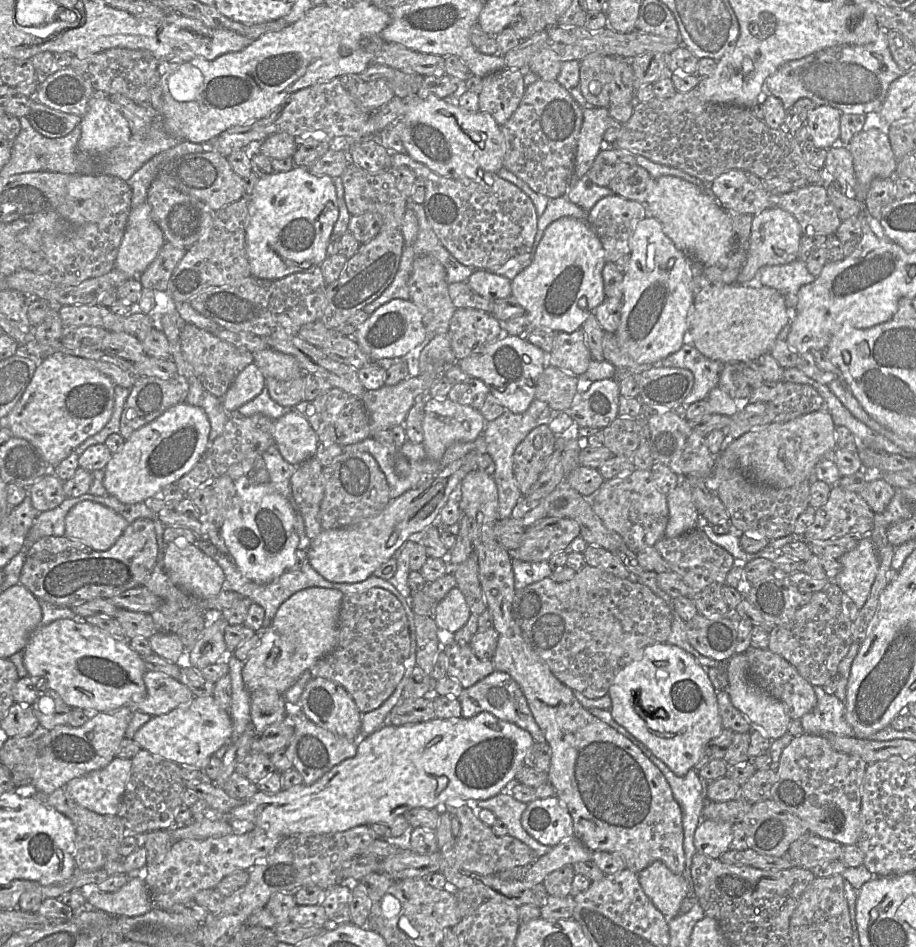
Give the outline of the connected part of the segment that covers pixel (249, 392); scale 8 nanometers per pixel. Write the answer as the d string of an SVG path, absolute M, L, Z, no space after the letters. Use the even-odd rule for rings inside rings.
M254 362L245 367L235 378L222 398L222 405L229 414L258 396L266 386L266 377Z

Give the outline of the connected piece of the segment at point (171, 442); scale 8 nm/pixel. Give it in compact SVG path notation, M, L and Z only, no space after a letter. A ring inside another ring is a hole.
M186 402L177 404L165 411L158 418L135 430L125 440L123 446L112 455L104 468L103 485L110 496L125 504L145 502L159 494L165 487L176 483L188 473L197 462L203 459L208 449L211 425L205 412Z

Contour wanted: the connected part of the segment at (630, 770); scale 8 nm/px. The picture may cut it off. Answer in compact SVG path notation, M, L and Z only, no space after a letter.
M480 470L469 472L461 482L461 492L460 509L471 521L473 552L478 557L481 589L486 608L493 617L493 627L498 633L498 645L491 661L495 670L509 674L519 684L551 749L548 783L554 787L556 796L572 817L574 837L590 851L621 855L626 867L636 874L653 862L661 861L671 872L682 875L685 870L682 814L664 775L630 740L594 717L578 702L573 690L557 679L547 664L529 647L512 616L516 592L512 558L494 534L499 516L498 489L493 475Z

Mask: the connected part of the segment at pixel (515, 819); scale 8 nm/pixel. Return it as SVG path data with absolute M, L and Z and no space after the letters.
M512 784L507 787L506 791L502 791L487 800L465 802L475 809L487 809L493 812L499 820L505 823L509 836L526 844L536 857L540 858L549 853L553 847L539 843L524 830L521 818L528 804L515 799L511 795L511 787Z

